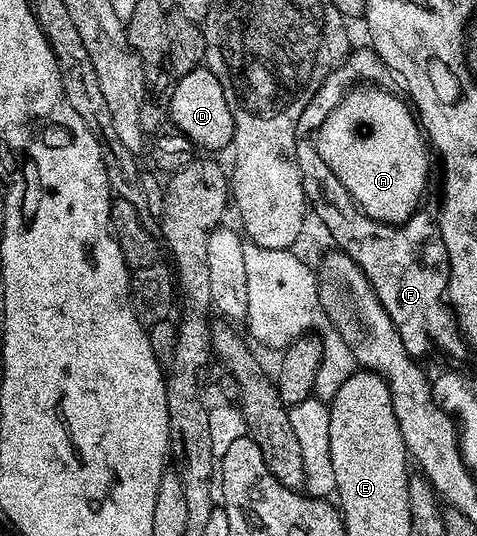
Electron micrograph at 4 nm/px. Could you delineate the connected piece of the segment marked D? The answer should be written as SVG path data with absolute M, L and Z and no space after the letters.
M204 67L187 71L187 75L177 77L169 95L168 120L198 150L228 150L233 144L235 135L235 119L231 115L231 107L227 107L227 95L223 95L223 83L215 79L215 75Z

